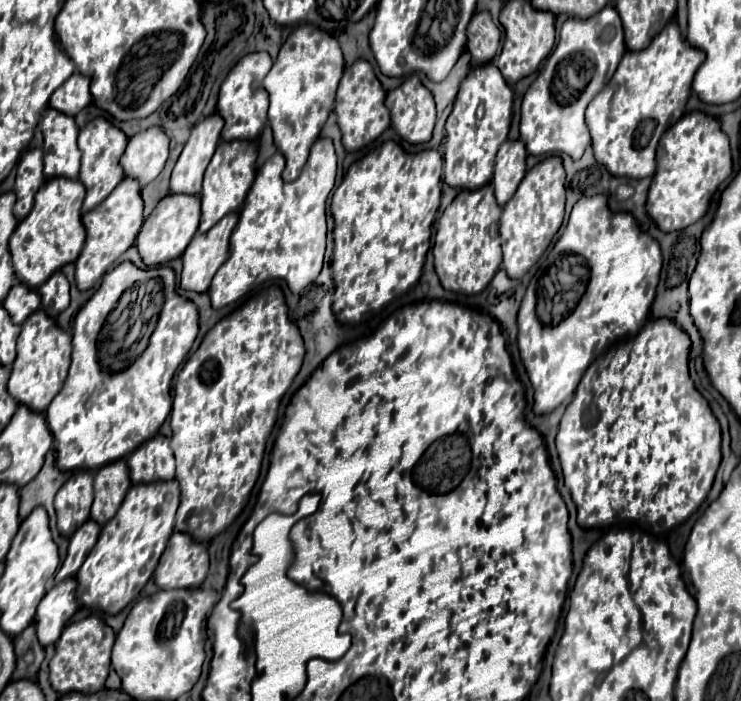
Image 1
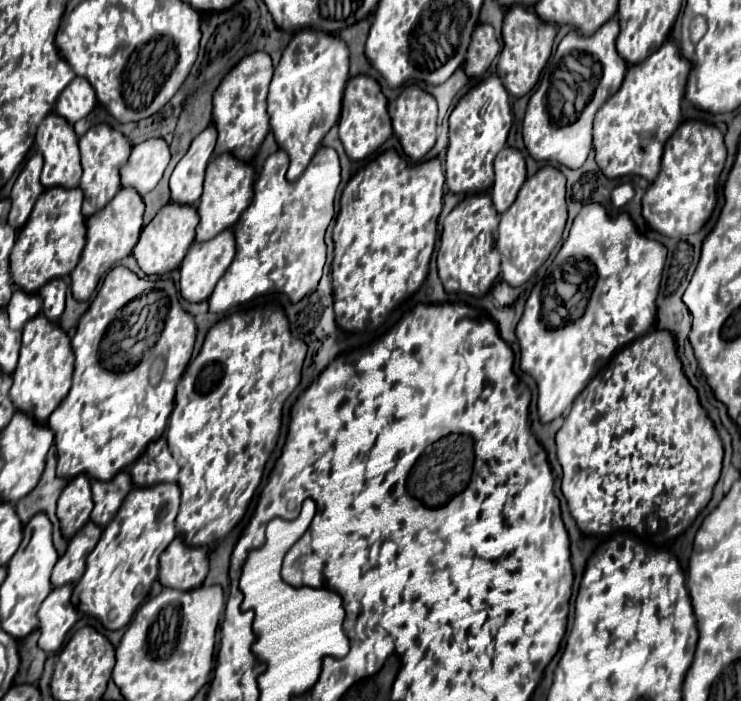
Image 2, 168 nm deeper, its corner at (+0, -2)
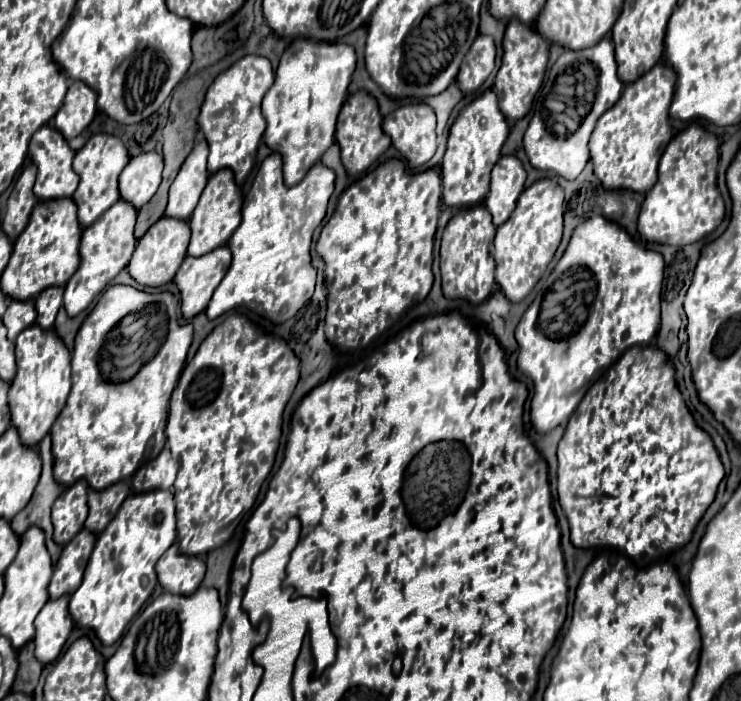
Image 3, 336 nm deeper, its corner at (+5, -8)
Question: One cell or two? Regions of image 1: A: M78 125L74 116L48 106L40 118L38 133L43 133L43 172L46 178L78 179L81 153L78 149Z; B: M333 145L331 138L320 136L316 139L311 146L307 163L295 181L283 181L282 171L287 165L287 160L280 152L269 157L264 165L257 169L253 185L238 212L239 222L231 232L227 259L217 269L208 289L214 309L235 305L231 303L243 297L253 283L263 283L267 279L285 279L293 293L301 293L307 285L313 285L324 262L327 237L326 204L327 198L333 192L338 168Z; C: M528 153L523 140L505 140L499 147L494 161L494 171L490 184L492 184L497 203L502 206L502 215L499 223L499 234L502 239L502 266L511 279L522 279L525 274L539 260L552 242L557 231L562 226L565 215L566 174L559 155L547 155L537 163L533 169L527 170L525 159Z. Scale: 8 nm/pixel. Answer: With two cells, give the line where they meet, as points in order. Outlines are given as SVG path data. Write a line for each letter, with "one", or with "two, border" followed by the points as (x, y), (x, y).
A: one
B: one
C: two, border (527, 170), (522, 176), (515, 192), (502, 206)

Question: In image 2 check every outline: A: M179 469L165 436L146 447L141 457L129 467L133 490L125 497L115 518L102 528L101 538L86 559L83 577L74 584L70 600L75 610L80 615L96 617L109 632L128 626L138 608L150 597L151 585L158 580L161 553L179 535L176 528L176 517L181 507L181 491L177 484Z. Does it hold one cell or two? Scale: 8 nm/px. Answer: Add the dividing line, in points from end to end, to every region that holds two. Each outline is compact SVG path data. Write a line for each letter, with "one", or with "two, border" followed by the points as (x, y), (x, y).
A: two, border (176, 483), (157, 482), (148, 486), (134, 486)

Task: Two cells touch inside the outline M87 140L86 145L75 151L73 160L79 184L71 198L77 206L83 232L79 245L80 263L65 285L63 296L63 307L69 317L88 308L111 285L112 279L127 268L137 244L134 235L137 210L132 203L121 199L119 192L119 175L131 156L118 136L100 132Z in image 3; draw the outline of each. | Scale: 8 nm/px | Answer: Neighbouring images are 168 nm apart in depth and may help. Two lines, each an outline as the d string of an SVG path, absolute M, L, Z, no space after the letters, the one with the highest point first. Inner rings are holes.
M106 133L93 134L80 150L75 151L73 169L79 176L79 184L72 200L77 206L81 228L92 225L107 209L120 200L119 175L129 163L131 156L118 136Z
M120 198L92 225L83 228L79 245L80 263L65 285L63 296L63 307L69 317L79 315L88 308L111 285L112 279L127 268L137 244L137 237L134 235L136 222L137 210L134 205Z

